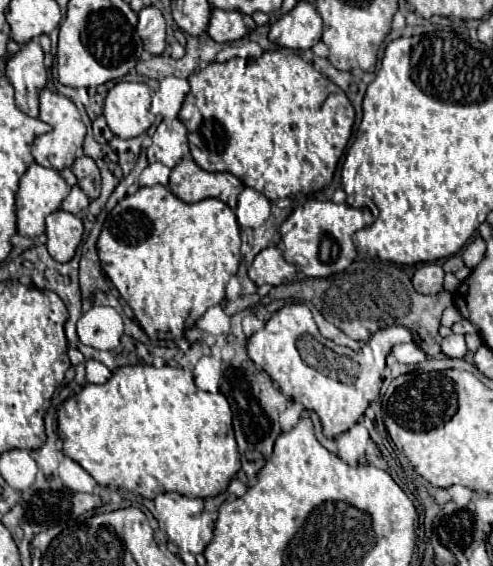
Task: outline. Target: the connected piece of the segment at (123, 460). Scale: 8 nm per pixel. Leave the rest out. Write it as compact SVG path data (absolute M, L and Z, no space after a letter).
M137 364L137 365L126 365L126 366L122 366L122 367L120 367L120 368L118 368L118 370L116 370L116 372L114 372L114 374L112 374L112 378L110 378L110 380L106 380L106 382L104 382L104 384L88 384L88 386L84 386L84 390L82 390L82 392L80 392L80 394L78 394L78 396L72 396L72 398L68 398L68 400L66 400L66 402L64 402L64 404L62 404L62 406L60 406L60 408L58 408L58 434L60 434L60 440L62 440L62 444L64 444L64 454L66 454L66 456L70 456L70 458L72 458L72 460L74 460L74 462L78 462L78 464L80 464L80 466L82 466L82 468L84 468L84 470L86 470L86 472L88 472L88 474L90 474L90 476L92 476L92 478L94 478L94 480L96 480L96 482L98 482L98 484L102 484L102 486L116 486L116 488L122 488L122 486L128 486L128 488L130 488L130 490L134 490L134 492L138 492L138 494L142 494L142 496L144 496L144 498L154 498L154 496L156 496L156 494L162 494L162 492L178 492L178 494L182 494L182 496L188 496L188 498L210 498L210 496L218 496L218 494L220 494L220 492L224 492L224 490L226 490L226 488L228 488L228 484L230 484L230 480L232 480L232 478L234 478L234 474L236 474L236 472L238 472L238 470L240 470L240 452L238 452L238 448L236 448L236 440L234 440L234 432L232 432L232 412L231 412L231 409L230 409L230 406L228 406L228 400L226 400L226 396L224 396L224 394L222 394L222 392L220 392L220 387L219 387L219 392L217 392L217 393L210 393L210 392L204 392L204 390L200 390L200 388L196 388L196 384L194 384L194 378L192 378L192 374L190 374L190 372L186 372L186 370L184 370L184 369L183 369L183 368L182 368L182 367L180 367L180 366L178 366L178 367L171 367L171 366L162 366L162 368L154 368L154 365L139 365L139 364Z

